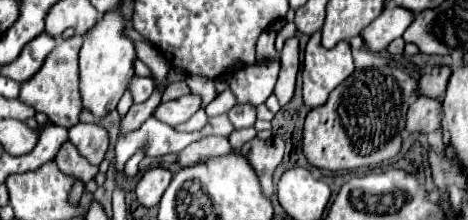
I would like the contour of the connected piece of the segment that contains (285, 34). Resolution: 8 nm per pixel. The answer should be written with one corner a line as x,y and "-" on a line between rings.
289,21
281,28
280,31
277,32
276,40
275,40
275,47
277,51
281,52
285,41
288,38
295,36
297,33
296,26
293,21

